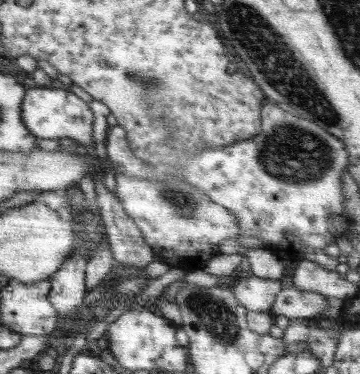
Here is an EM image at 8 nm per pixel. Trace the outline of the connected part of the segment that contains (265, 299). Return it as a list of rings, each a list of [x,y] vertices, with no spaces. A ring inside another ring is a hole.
[[[255,276],[242,279],[234,286],[236,298],[250,312],[269,311],[281,289],[280,280],[267,280]]]

